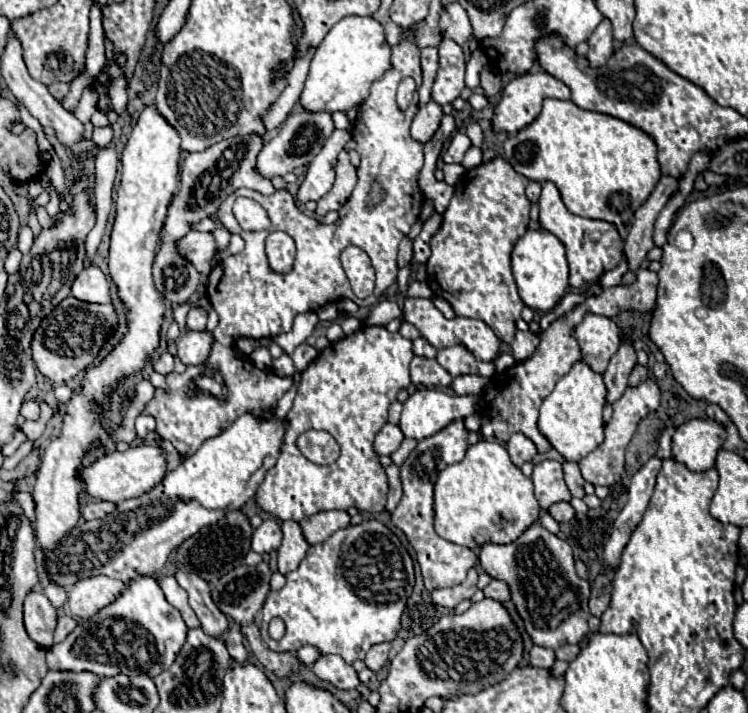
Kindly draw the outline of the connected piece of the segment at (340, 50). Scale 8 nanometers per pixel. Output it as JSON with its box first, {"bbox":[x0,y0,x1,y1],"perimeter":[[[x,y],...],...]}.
{"bbox":[300,15,392,111],"perimeter":[[[348,15],[338,21],[324,41],[318,45],[310,63],[308,79],[300,95],[300,103],[308,111],[350,111],[364,103],[374,81],[390,69],[392,47],[386,43],[384,27],[374,17]]]}

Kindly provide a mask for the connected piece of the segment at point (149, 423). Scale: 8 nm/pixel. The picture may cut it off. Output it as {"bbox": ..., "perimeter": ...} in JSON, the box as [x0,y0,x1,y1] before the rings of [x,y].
{"bbox":[130,415,156,445],"perimeter":[[[140,415],[140,417],[136,419],[136,433],[138,433],[138,439],[132,441],[130,445],[142,445],[144,435],[146,435],[148,431],[154,431],[154,427],[156,427],[156,423],[154,423],[154,417],[152,417],[152,415]]]}

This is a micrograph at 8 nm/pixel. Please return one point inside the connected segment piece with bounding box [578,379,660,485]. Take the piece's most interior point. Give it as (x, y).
(604, 466)

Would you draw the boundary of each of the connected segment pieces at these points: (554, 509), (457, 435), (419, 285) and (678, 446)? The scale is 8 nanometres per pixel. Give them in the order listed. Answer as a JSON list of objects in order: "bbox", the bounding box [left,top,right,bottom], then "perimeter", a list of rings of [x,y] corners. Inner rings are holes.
[{"bbox":[548,503,574,523],"perimeter":[[[554,503],[548,513],[558,521],[558,523],[568,523],[574,517],[574,507],[570,503]]]},{"bbox":[392,419,478,591],"perimeter":[[[456,419],[444,429],[440,429],[436,435],[422,439],[416,449],[410,453],[410,457],[402,463],[400,475],[404,485],[404,495],[398,503],[398,507],[392,511],[392,523],[402,529],[414,547],[418,555],[418,565],[422,569],[424,585],[428,591],[440,589],[440,587],[454,587],[466,579],[468,569],[472,569],[478,563],[478,557],[474,551],[454,545],[434,531],[434,483],[438,473],[450,465],[464,459],[464,453],[468,449],[468,429],[464,427],[464,419]]]},{"bbox":[408,281,432,299],"perimeter":[[[414,281],[408,285],[408,297],[426,297],[432,299],[432,291],[426,281]]]},{"bbox":[672,419,726,471],"perimeter":[[[690,419],[672,437],[672,455],[690,471],[714,467],[716,453],[726,441],[726,429],[712,419]]]}]

